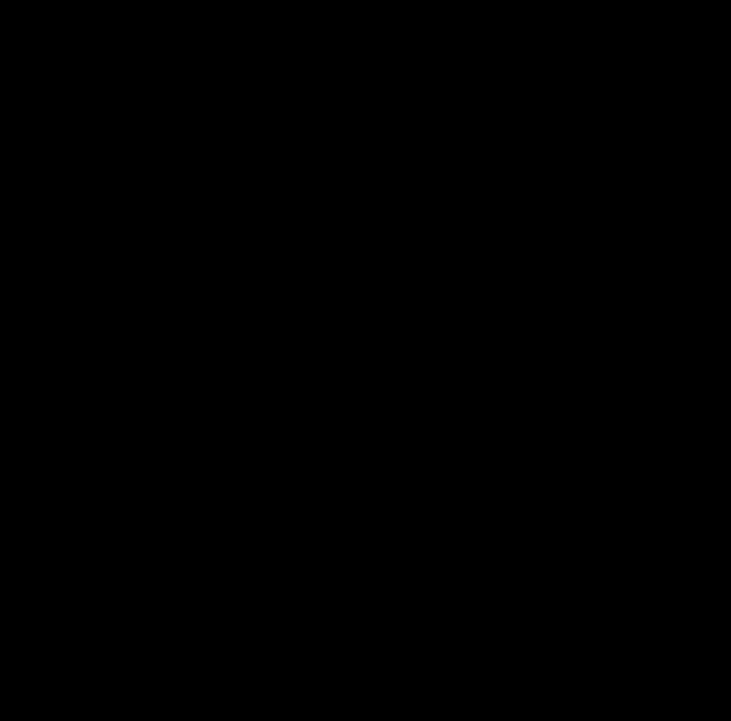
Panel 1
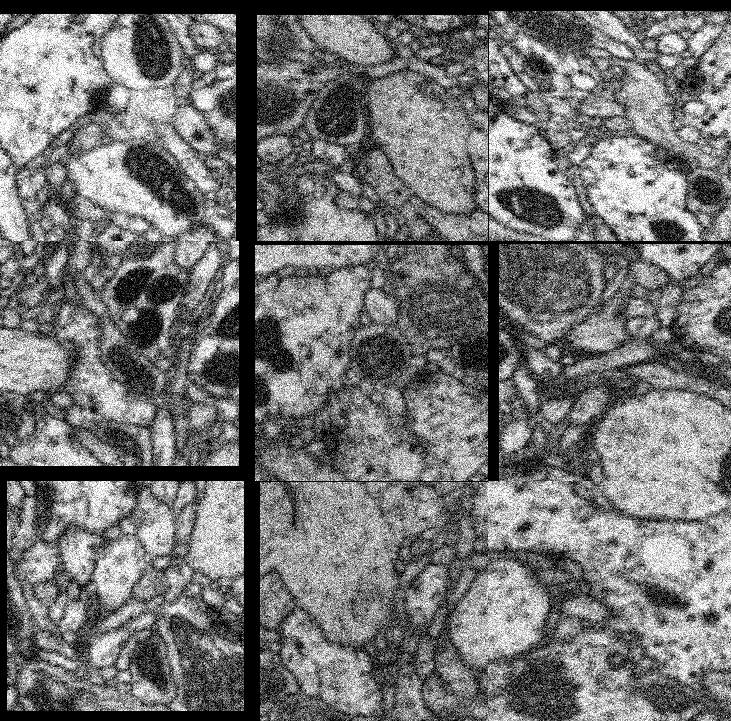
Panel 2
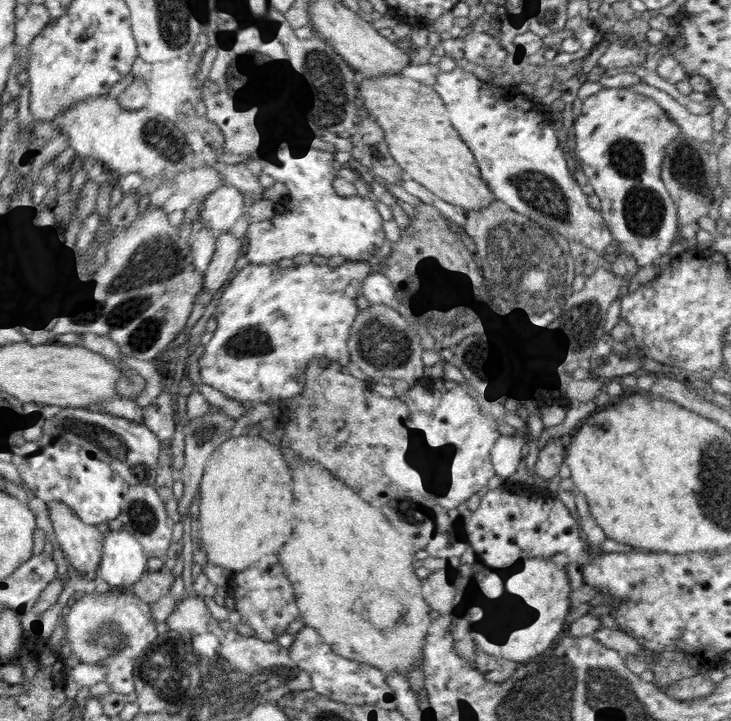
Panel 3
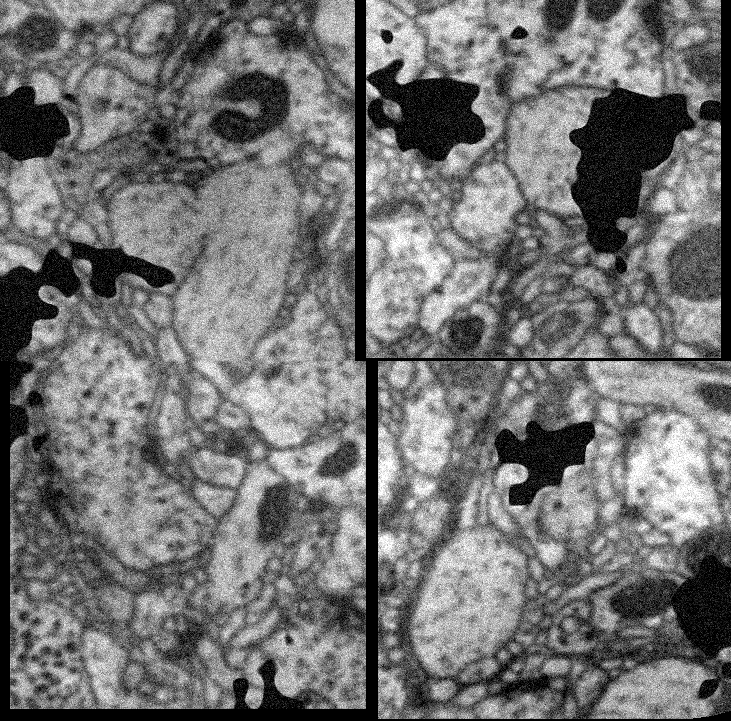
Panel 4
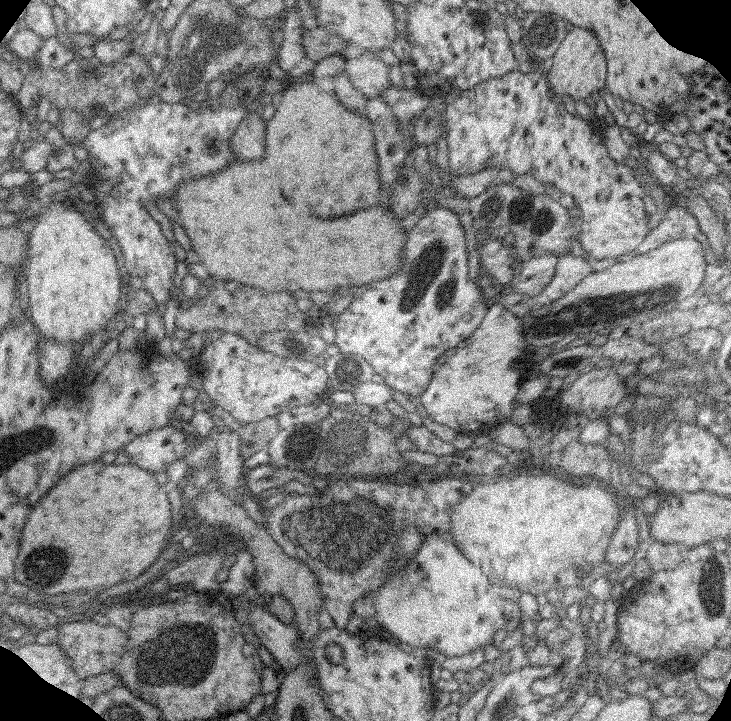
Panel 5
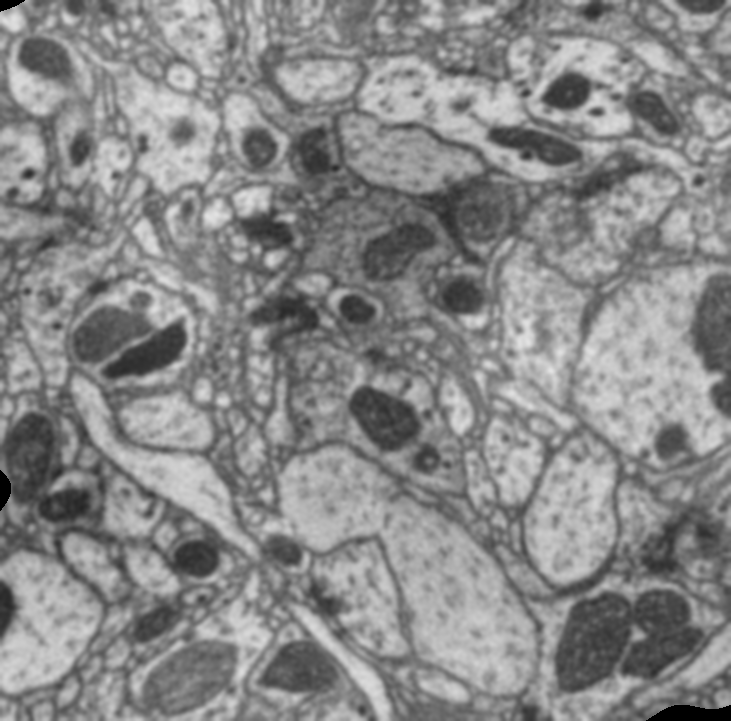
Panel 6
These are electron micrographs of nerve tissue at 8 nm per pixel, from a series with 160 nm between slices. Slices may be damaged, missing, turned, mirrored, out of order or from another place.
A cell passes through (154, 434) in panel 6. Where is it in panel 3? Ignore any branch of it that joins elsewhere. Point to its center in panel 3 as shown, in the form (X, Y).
(53, 374)

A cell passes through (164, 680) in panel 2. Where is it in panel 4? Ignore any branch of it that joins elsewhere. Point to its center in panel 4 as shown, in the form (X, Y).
(44, 91)

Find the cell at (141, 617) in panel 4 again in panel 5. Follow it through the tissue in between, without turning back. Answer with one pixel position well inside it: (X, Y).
(679, 222)

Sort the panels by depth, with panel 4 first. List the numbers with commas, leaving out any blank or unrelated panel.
4, 5, 2, 3, 6

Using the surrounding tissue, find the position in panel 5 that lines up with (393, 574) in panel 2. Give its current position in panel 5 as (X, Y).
(179, 255)

